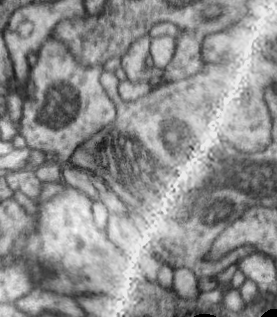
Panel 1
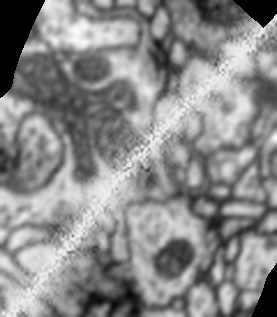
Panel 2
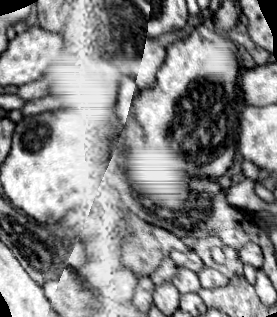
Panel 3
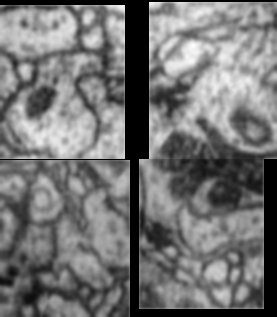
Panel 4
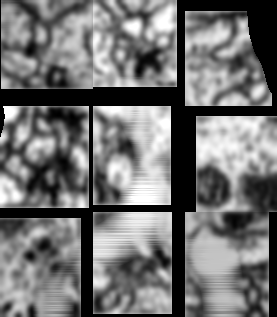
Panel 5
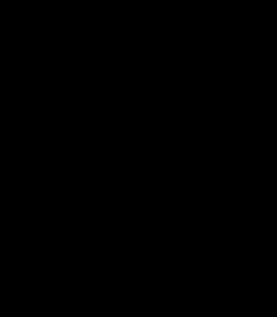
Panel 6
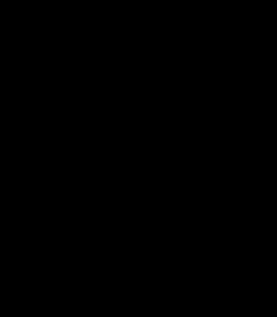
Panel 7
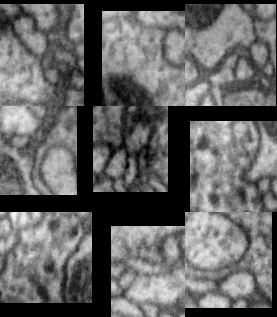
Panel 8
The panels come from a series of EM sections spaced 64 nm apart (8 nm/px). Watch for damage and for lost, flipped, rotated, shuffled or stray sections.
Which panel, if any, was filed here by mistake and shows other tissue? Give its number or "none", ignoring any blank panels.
3

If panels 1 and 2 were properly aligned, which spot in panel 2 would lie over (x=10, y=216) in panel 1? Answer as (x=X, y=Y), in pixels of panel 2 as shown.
(x=276, y=152)

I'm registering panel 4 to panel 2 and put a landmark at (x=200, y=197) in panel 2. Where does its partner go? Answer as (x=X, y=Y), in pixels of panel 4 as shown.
(x=47, y=168)

